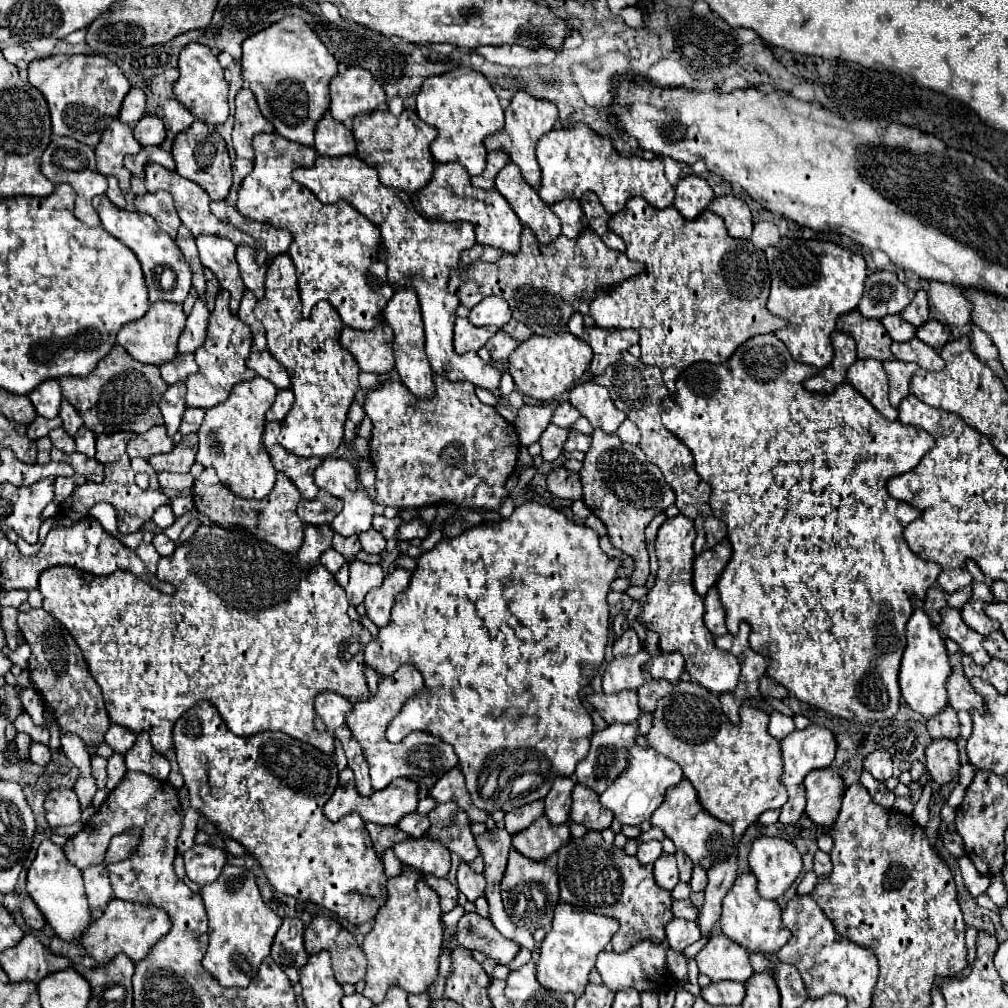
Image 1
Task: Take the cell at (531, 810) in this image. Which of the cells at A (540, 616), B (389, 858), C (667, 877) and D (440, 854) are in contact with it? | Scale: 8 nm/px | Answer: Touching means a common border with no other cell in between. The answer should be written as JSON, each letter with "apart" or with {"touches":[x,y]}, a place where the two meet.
{"A":{"touches":[524,805]},"B":"apart","C":"apart","D":"apart"}

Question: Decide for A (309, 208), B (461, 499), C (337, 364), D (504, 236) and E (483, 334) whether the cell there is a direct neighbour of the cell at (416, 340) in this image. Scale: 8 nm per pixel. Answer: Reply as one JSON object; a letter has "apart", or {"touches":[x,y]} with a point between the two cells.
{"A":{"touches":[386,304]},"B":{"touches":[414,394]},"C":"apart","D":"apart","E":"apart"}

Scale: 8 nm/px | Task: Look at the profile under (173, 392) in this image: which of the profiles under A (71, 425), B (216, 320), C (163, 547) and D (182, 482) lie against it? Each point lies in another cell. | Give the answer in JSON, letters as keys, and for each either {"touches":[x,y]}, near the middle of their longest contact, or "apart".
{"A":"apart","B":{"touches":[185,394]},"C":"apart","D":"apart"}

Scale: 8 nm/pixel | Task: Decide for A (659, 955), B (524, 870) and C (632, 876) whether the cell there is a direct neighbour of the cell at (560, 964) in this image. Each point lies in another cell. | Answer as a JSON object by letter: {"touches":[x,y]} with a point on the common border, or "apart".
{"A":{"touches":[596,958]},"B":{"touches":[553,915]},"C":{"touches":[597,914]}}

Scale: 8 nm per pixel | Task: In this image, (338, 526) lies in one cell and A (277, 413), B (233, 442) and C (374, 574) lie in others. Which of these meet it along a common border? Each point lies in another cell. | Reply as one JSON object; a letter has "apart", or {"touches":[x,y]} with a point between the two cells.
{"A":"apart","B":"apart","C":"apart"}

